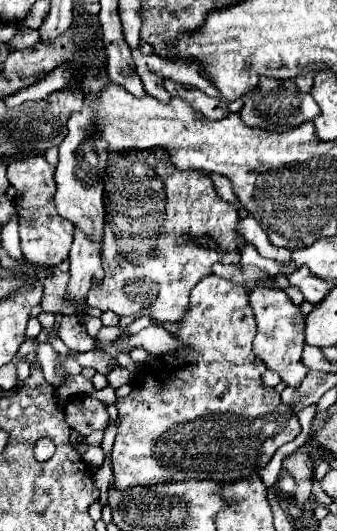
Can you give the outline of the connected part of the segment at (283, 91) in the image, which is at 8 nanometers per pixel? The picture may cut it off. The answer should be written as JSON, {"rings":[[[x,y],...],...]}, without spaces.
{"rings":[[[260,77],[254,91],[252,89],[246,91],[242,95],[242,101],[244,101],[244,105],[240,109],[240,119],[246,121],[248,127],[258,127],[264,131],[274,131],[274,133],[284,133],[284,131],[290,131],[290,129],[302,125],[304,121],[314,121],[320,113],[314,97],[310,93],[300,91],[296,87],[294,79],[278,81],[278,79]]]}

